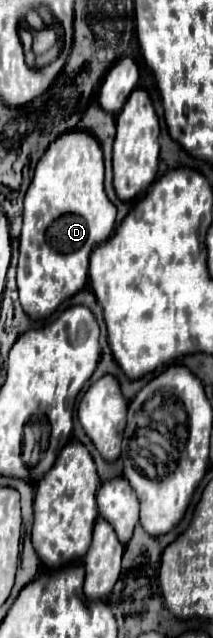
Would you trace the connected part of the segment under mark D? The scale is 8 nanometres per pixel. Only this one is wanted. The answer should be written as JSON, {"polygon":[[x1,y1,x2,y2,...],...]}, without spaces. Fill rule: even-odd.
{"polygon":[[87,132,59,136,35,168,25,196,17,266,19,302,31,320,47,318,63,300,85,288,89,254,113,234,117,208,103,190,103,174,101,146]]}

